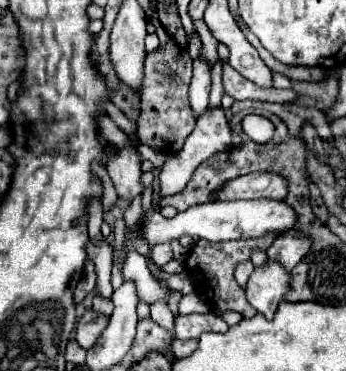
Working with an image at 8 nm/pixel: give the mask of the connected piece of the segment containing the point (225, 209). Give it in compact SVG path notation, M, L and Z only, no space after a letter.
M148 187L142 193L142 215L138 221L138 235L148 247L156 247L160 243L168 243L180 239L182 235L200 237L206 241L232 241L232 239L252 239L262 237L266 233L288 231L294 227L296 215L294 209L284 201L272 199L254 199L254 201L214 201L204 205L194 205L172 219L166 219L152 207L152 189Z

